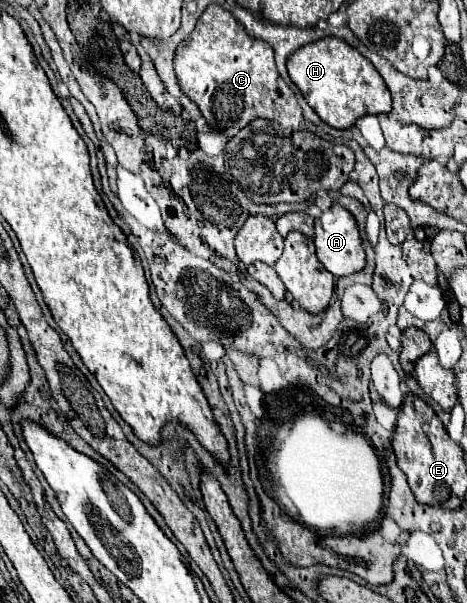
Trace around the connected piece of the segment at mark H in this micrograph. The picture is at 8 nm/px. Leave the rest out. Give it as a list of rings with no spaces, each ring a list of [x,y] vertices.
[[[326,37],[312,41],[300,47],[300,51],[292,53],[286,67],[292,83],[302,91],[308,105],[324,123],[334,129],[348,129],[366,113],[378,115],[390,111],[390,91],[380,73],[366,57],[362,57],[342,39]]]

